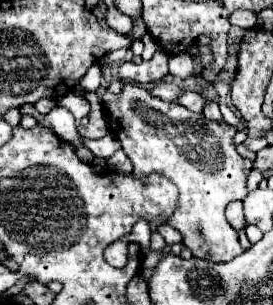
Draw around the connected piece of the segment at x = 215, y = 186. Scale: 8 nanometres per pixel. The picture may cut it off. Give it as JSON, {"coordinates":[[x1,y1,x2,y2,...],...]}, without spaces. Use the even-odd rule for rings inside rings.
{"coordinates":[[121,80,121,92,103,100,103,110,109,118,111,130,121,142,123,152,133,164,133,176,145,178,153,172,169,178,179,190,179,204,167,218,153,218,151,228,169,224,183,236,183,244,193,256,227,262,243,252,237,232,225,220,225,206,247,196,245,184,251,172,251,160,237,154,233,136,237,128,221,126,207,120,203,114,153,96,147,88]]}

